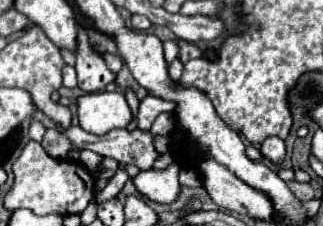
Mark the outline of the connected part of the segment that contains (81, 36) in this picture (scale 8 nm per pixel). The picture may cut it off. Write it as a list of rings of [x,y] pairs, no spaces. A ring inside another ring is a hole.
[[[78,28],[78,54],[76,54],[76,74],[78,74],[78,88],[84,92],[100,92],[106,84],[114,82],[116,74],[112,74],[100,54],[90,46],[86,28]]]

